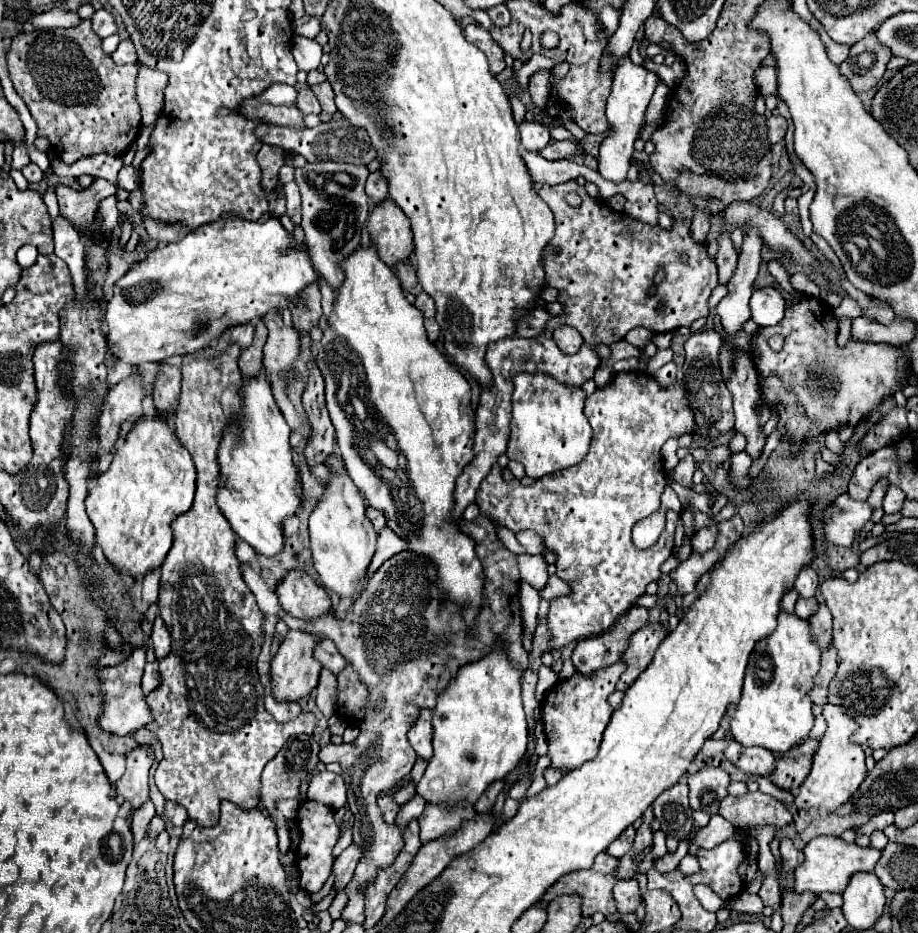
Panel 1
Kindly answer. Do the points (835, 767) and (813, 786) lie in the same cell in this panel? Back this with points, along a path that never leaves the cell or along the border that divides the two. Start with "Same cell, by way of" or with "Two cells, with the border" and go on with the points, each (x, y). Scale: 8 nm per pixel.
Same cell, by way of (821, 778)

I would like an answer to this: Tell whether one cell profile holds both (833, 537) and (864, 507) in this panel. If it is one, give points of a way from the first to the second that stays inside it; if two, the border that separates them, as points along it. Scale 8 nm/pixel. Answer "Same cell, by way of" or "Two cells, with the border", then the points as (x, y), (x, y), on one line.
Same cell, by way of (838, 528)

